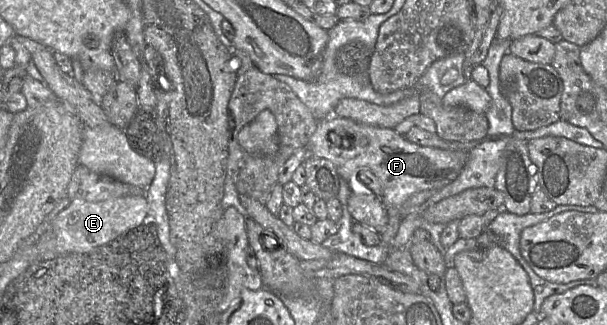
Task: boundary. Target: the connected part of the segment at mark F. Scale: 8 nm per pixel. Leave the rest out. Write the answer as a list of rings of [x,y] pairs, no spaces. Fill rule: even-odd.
[[[335,115],[318,121],[317,128],[309,140],[307,150],[309,155],[331,161],[339,177],[348,183],[352,193],[373,193],[373,187],[368,187],[370,181],[368,178],[365,178],[367,176],[365,172],[358,174],[362,170],[372,172],[377,178],[377,181],[373,181],[372,183],[375,187],[378,187],[378,183],[380,183],[382,202],[386,207],[399,207],[405,200],[417,192],[423,190],[439,190],[450,184],[461,173],[469,155],[469,152],[466,151],[419,146],[408,141],[404,135],[399,135],[394,129],[367,125]],[[331,132],[336,133],[337,136],[341,138],[342,146],[337,146],[330,141],[329,134]]]

